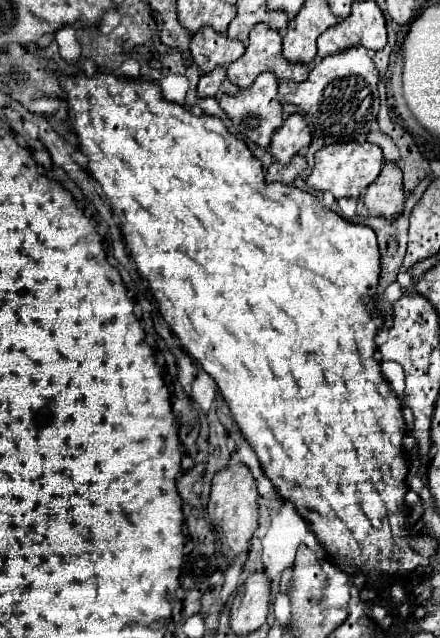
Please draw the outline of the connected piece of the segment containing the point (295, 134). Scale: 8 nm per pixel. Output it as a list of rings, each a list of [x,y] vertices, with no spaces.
[[[294,113],[274,133],[270,143],[270,153],[276,161],[280,161],[282,165],[288,165],[290,159],[296,153],[304,151],[304,147],[308,147],[310,143],[312,143],[312,135],[306,125],[306,119],[300,113]]]

